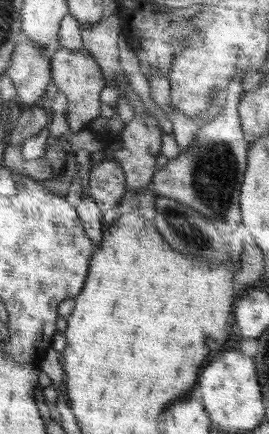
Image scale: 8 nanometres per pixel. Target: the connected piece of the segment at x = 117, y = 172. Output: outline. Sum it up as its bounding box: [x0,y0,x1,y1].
[90,160,126,212]

